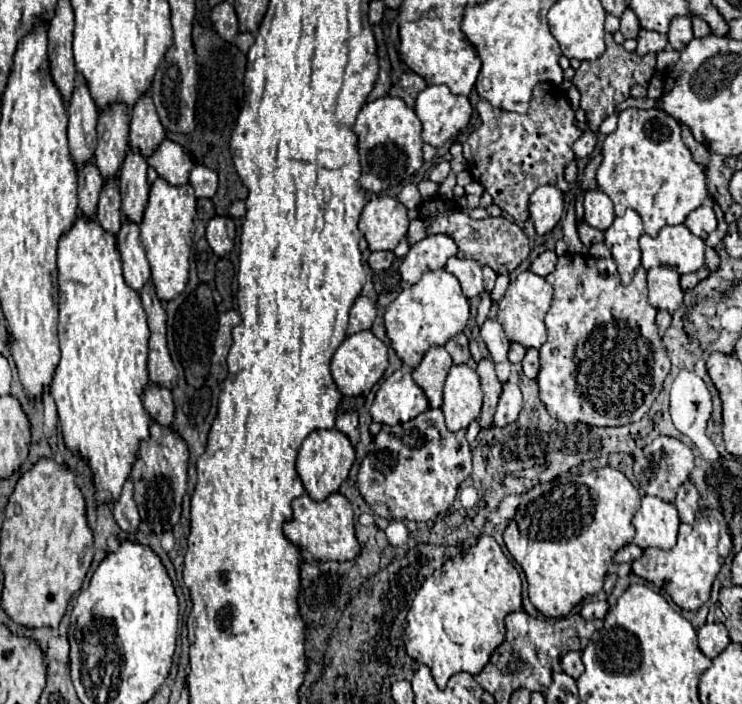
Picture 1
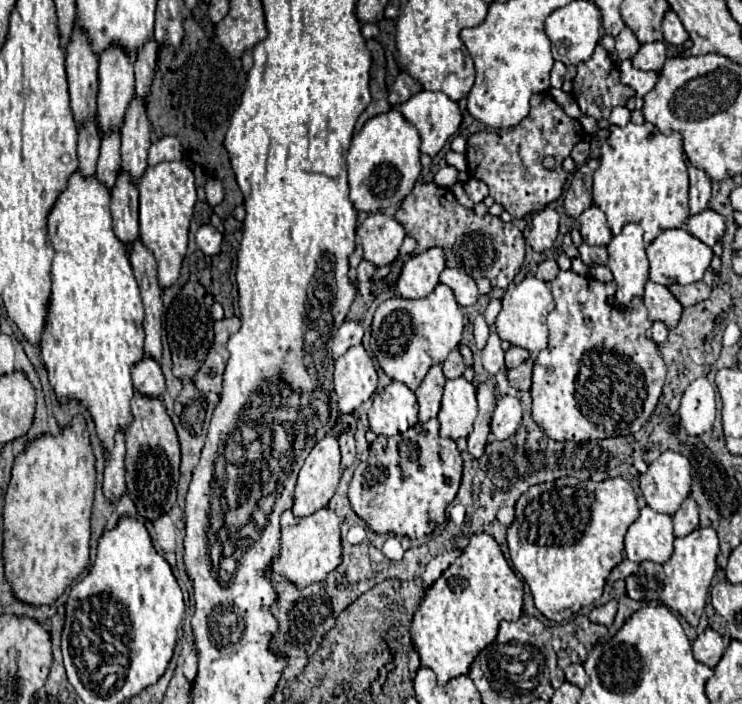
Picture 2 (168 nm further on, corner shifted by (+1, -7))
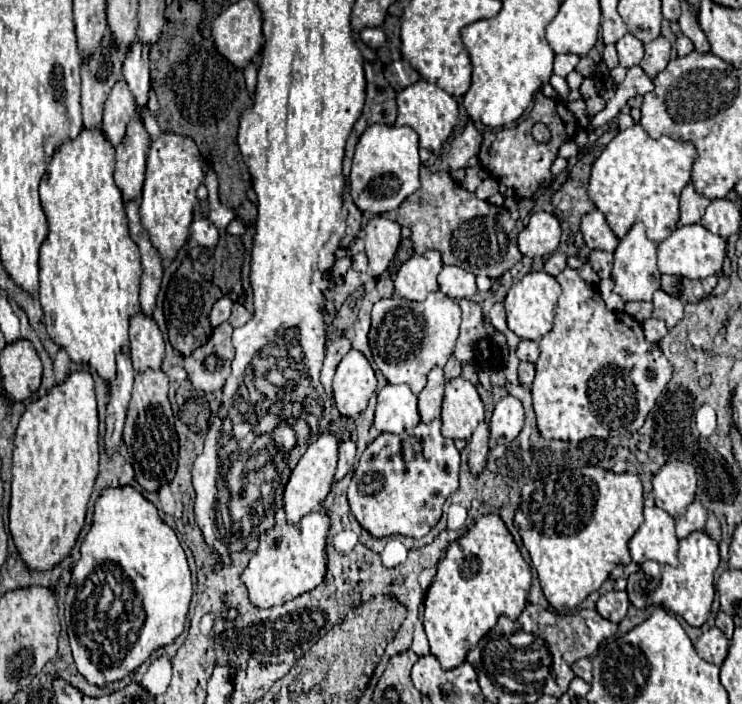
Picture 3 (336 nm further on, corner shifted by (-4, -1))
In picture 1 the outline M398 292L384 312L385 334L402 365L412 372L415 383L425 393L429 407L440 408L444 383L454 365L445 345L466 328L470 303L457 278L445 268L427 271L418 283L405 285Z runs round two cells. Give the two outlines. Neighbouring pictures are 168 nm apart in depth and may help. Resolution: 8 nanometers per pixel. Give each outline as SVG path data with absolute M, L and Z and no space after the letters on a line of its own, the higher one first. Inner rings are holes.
M445 268L427 271L418 283L405 285L398 292L384 312L385 334L402 365L412 371L421 364L427 350L445 346L464 331L470 320L470 303L457 278Z
M438 346L427 350L421 364L411 371L415 383L425 393L430 408L441 407L444 383L453 365L445 346Z

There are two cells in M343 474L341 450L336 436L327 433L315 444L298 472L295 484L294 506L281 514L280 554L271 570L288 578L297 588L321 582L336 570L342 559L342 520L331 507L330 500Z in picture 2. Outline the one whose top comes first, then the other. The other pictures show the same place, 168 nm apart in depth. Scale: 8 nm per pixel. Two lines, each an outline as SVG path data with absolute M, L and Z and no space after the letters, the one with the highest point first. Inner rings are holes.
M329 432L315 444L298 472L298 481L295 484L296 489L293 496L294 506L291 508L294 516L310 516L321 508L329 507L342 474L340 445L336 436Z
M331 507L321 508L310 516L294 516L292 509L286 510L279 518L281 535L279 540L280 554L274 560L271 570L288 578L297 588L321 582L336 570L342 559L342 520Z

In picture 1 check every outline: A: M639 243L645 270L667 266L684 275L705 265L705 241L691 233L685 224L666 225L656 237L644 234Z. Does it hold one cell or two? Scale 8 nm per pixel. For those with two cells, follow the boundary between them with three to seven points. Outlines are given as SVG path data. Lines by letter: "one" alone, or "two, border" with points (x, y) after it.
A: one

